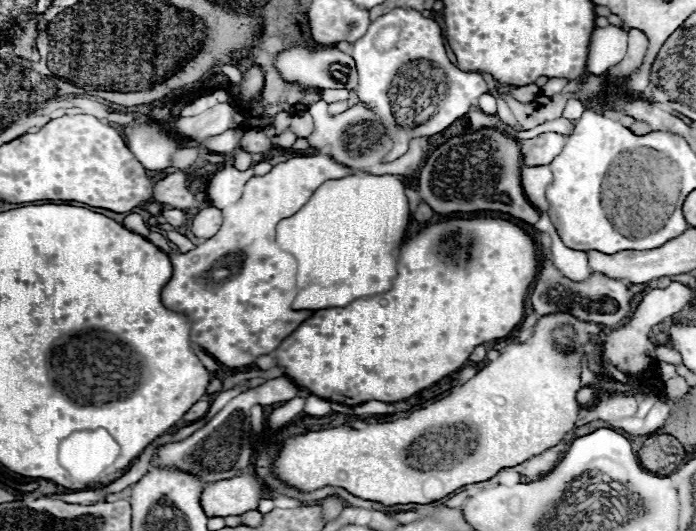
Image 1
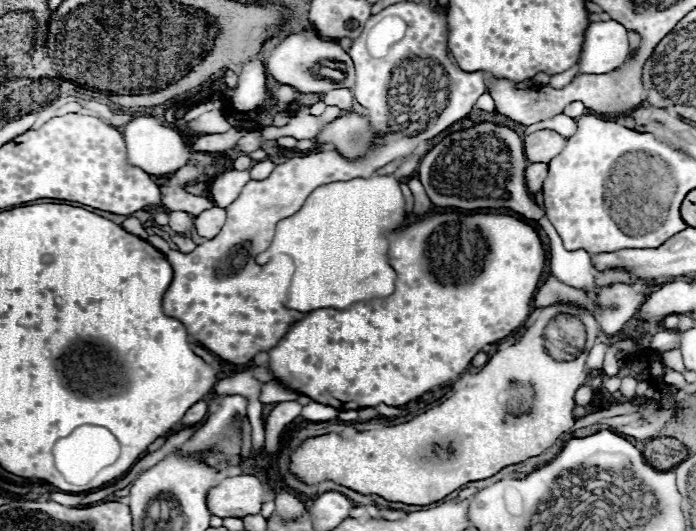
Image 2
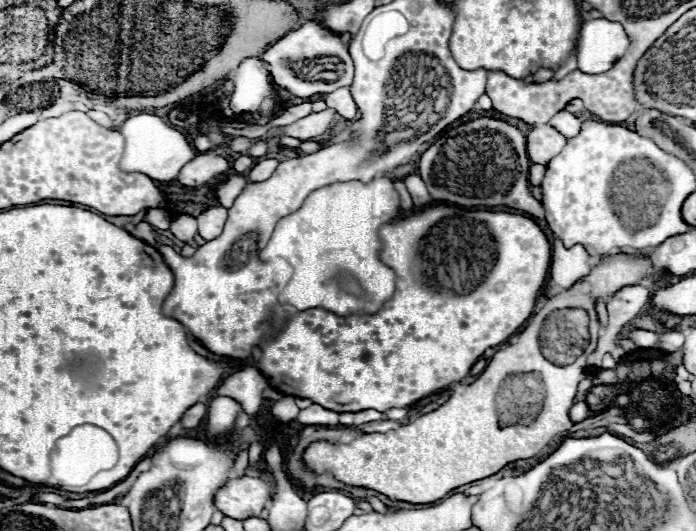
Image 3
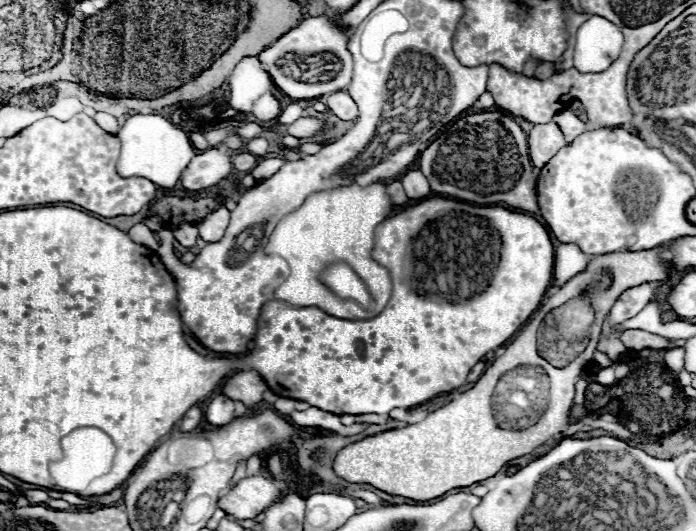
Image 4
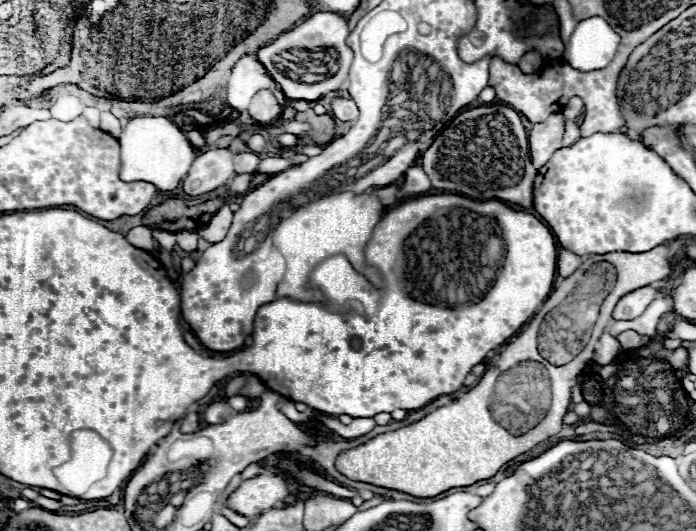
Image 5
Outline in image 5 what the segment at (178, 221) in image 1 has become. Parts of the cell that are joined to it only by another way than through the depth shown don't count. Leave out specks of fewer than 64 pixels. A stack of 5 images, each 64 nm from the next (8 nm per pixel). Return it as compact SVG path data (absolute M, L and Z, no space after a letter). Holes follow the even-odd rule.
M182 230L176 236L178 236L178 246L182 250L186 250L188 254L196 250L196 240L198 240L198 232L196 230Z

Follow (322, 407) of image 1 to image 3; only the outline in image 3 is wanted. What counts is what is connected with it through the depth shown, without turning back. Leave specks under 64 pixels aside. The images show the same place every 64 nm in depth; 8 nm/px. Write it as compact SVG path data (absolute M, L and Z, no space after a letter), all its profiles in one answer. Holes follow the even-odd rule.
M312 404L304 410L300 410L296 420L306 424L306 426L340 426L338 424L338 414L334 410L322 408L318 404Z

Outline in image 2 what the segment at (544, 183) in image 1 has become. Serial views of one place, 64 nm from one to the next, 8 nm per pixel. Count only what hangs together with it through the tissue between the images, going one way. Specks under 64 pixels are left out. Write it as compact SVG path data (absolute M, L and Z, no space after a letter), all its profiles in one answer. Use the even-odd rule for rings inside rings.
M530 164L526 168L526 186L532 194L542 192L542 184L548 176L548 164Z

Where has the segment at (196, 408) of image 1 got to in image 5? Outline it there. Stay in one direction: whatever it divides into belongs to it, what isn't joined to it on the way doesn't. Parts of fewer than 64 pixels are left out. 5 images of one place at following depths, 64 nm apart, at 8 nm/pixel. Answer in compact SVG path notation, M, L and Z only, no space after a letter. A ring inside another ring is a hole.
M190 412L190 414L186 414L186 416L182 418L180 430L182 430L184 434L190 434L190 432L196 432L196 430L198 430L198 424L200 424L198 414L196 414L196 412Z

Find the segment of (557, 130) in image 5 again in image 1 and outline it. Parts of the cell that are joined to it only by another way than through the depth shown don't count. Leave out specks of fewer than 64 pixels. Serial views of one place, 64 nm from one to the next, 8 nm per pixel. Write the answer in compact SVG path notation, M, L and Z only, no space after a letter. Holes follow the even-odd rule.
M546 132L536 138L524 140L520 144L522 162L526 166L548 166L562 152L564 144L566 144L566 138L554 132Z

